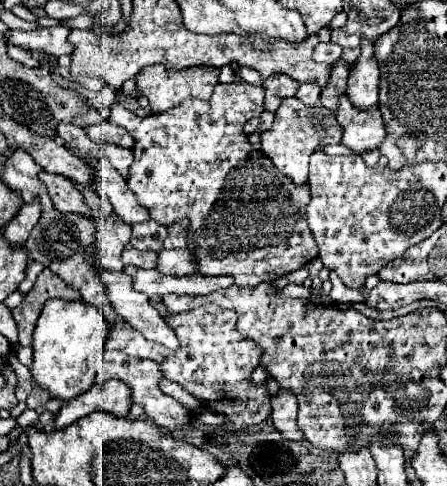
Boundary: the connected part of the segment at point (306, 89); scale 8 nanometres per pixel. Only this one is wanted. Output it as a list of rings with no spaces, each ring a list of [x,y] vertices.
[[[309,81],[309,83],[303,83],[303,85],[299,87],[297,99],[301,99],[301,101],[307,103],[307,105],[315,105],[315,103],[319,103],[319,93],[321,93],[321,87],[319,87],[317,83]]]

